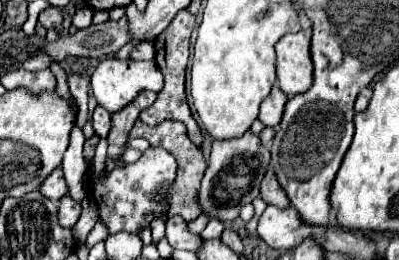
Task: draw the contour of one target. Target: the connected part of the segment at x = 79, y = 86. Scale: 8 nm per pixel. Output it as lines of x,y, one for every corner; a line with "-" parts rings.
71,73
68,77
68,85
71,95
77,102
77,125
83,128
88,119
88,84
89,75

